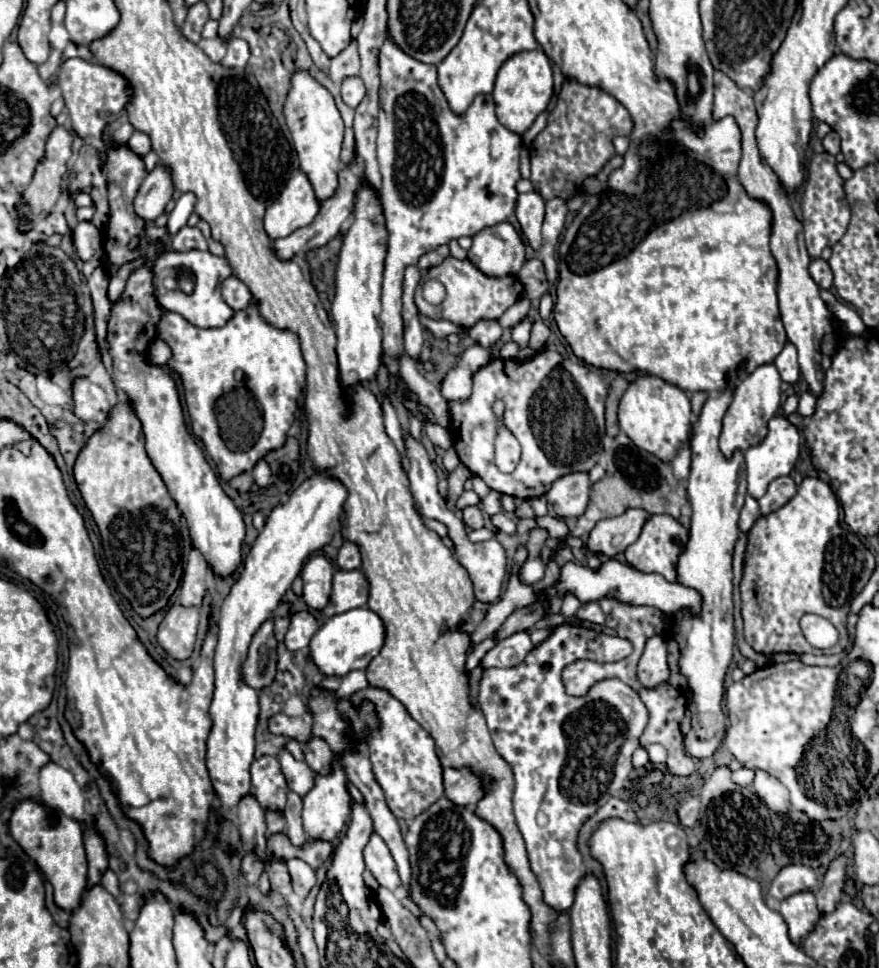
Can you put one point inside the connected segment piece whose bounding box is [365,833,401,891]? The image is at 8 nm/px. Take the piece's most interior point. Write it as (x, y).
(378, 859)

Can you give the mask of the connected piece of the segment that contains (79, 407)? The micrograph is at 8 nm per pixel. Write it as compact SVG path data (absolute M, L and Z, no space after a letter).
M77 377L71 383L73 393L73 413L81 421L95 421L103 425L107 421L107 415L111 411L111 403L107 399L107 393L91 383L87 377Z

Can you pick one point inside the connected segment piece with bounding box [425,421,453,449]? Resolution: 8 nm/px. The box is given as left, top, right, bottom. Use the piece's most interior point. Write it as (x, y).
(438, 435)

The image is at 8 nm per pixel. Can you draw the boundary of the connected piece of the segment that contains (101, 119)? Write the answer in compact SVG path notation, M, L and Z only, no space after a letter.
M65 59L59 69L57 85L63 91L65 107L69 109L69 117L73 123L73 129L79 137L101 137L105 127L117 121L119 111L127 105L131 99L131 89L127 81L121 75L115 75L115 71L103 67L103 65L93 65L85 59Z

